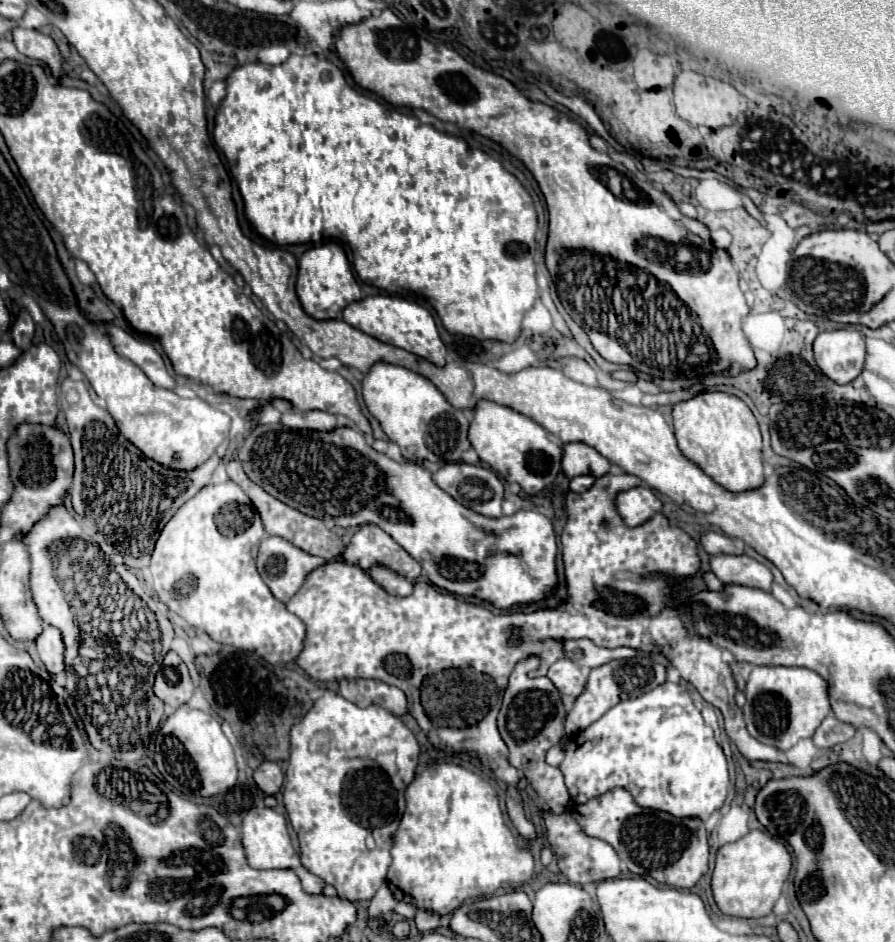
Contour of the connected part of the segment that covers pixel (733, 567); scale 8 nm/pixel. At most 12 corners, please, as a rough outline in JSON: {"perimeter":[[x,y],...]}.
{"perimeter":[[746,554],[712,556],[724,584],[770,592],[772,572]]}

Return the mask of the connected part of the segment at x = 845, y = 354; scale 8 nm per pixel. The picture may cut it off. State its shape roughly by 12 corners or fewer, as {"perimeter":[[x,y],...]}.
{"perimeter":[[854,328],[822,332],[816,364],[836,384],[864,368],[864,336]]}

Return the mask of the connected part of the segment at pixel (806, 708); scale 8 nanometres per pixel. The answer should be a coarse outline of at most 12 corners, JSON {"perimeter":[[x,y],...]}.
{"perimeter":[[754,666],[750,736],[778,750],[812,738],[832,712],[808,668]]}

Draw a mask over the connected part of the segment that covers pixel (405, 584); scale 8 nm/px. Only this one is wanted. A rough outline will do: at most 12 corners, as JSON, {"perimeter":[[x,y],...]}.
{"perimeter":[[374,566],[370,578],[388,594],[408,596],[412,582],[396,572]]}

